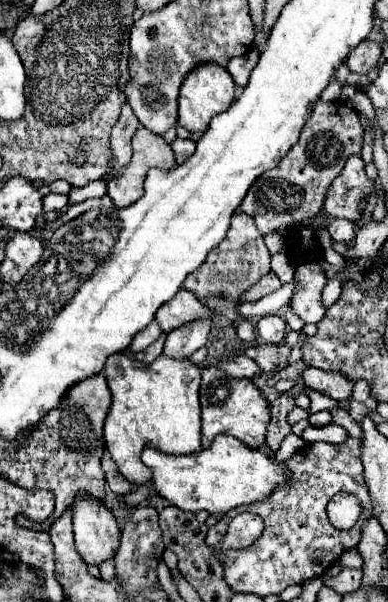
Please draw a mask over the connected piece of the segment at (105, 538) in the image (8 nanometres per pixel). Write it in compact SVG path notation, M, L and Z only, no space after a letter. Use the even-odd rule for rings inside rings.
M78 497L74 509L74 543L86 565L100 567L120 547L120 529L112 513L92 497Z

